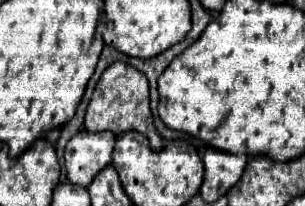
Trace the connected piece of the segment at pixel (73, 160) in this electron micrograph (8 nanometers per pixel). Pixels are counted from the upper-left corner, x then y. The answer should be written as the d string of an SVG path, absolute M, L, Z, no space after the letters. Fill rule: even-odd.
M80 130L66 144L66 172L72 184L88 186L92 178L112 162L116 134L110 130L104 132L88 132Z

